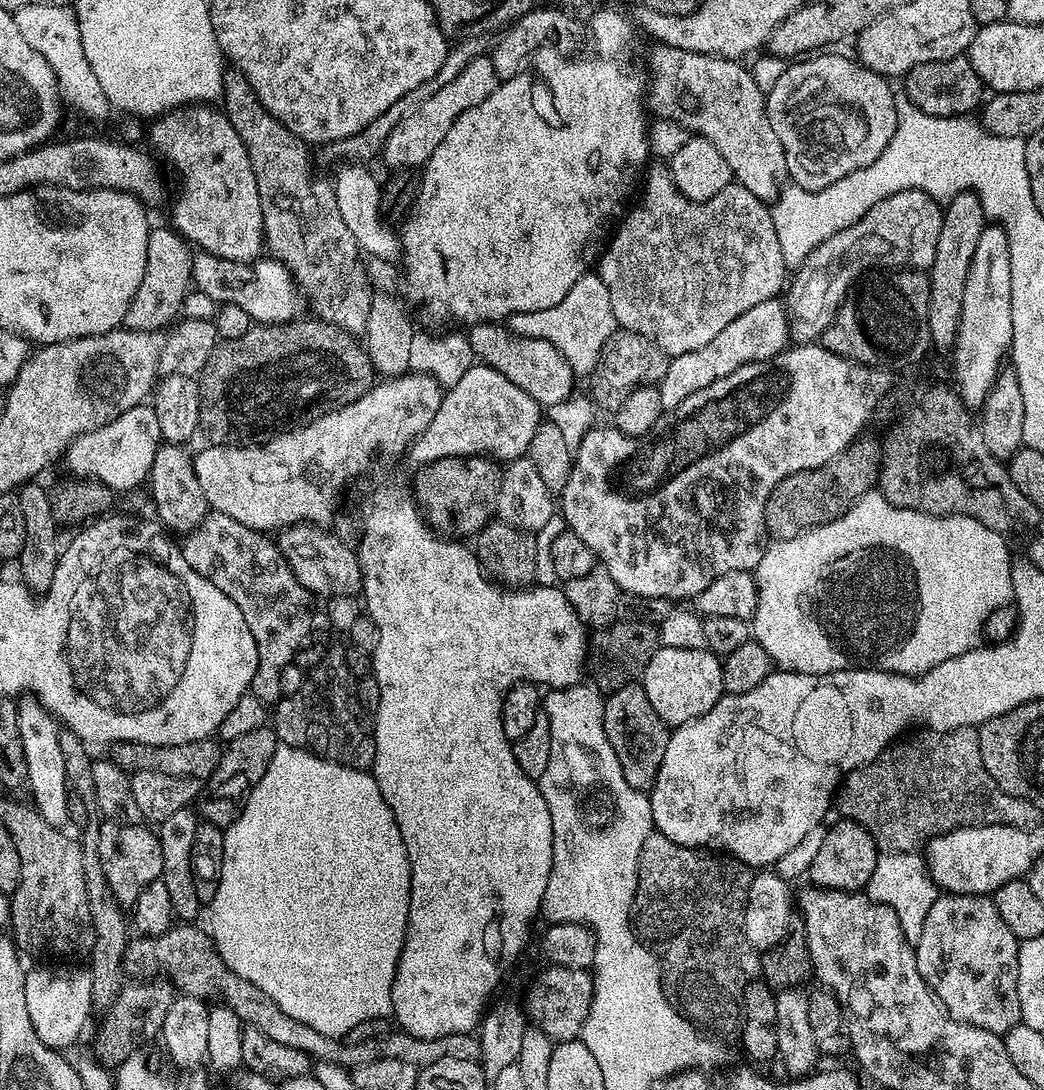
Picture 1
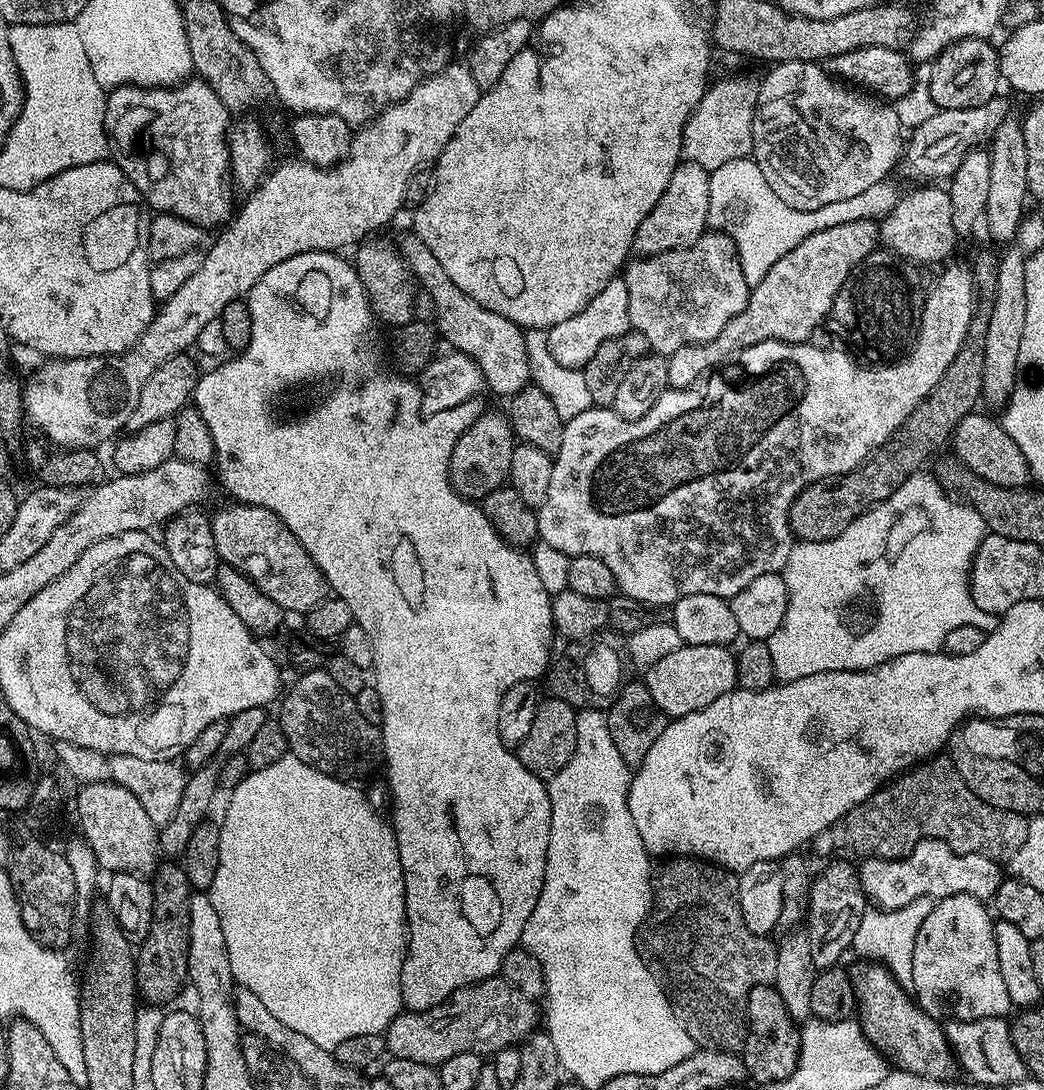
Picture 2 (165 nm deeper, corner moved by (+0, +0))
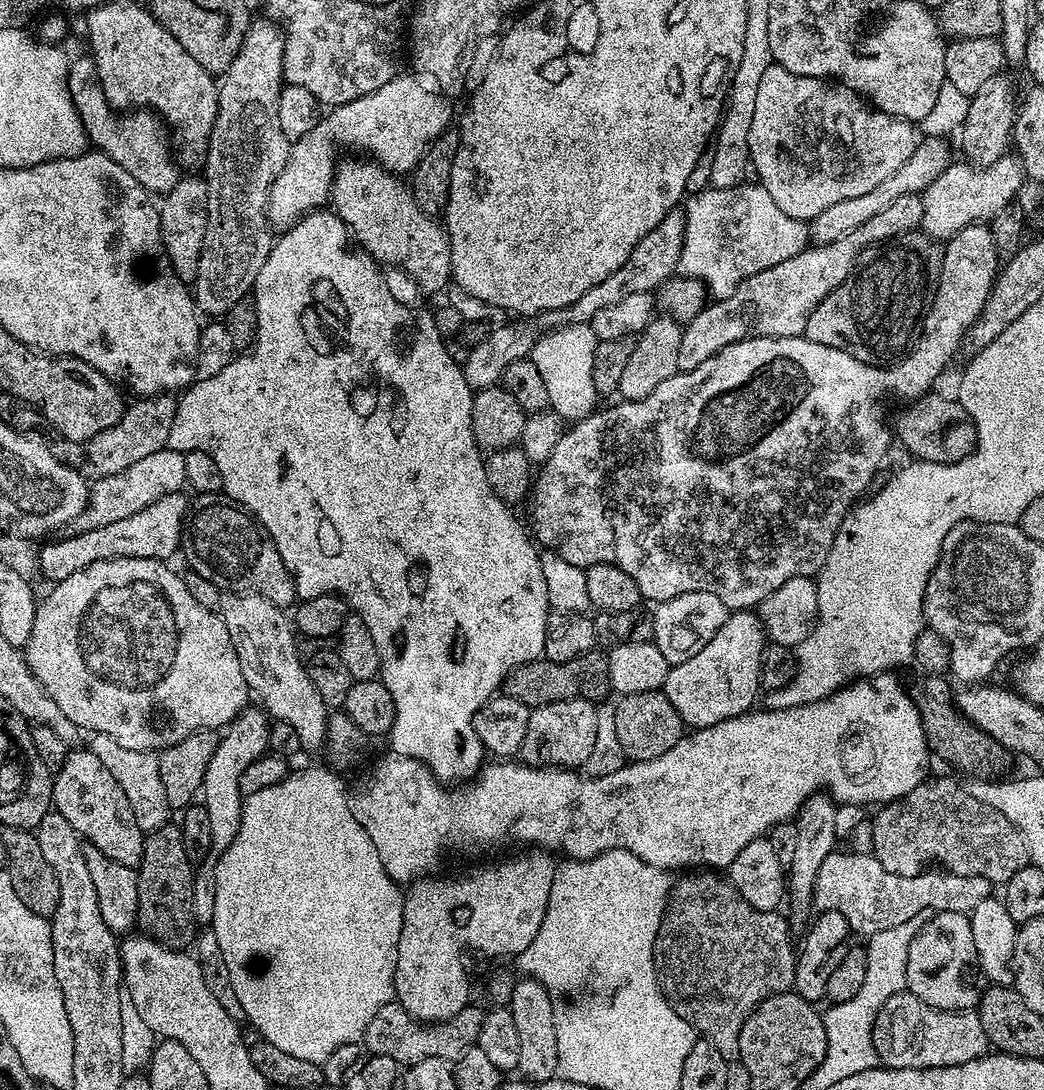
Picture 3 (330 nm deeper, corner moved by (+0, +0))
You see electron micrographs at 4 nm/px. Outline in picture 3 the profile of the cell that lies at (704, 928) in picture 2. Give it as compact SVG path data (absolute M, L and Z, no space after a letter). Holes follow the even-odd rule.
M696 870L691 873L692 879L684 878L680 883L675 883L671 889L669 897L669 906L660 922L660 929L656 933L656 941L653 945L653 967L656 979L660 983L662 995L672 1009L676 1011L677 1017L685 1020L693 1031L699 1033L703 1039L708 1040L718 1050L718 1054L722 1054L725 1060L732 1062L740 1055L738 1050L738 1034L742 1034L742 1026L746 1022L746 1018L750 1018L750 1014L756 1007L762 1003L766 997L773 996L779 992L787 992L796 983L796 954L797 949L792 946L793 933L790 931L790 924L787 919L780 917L779 911L763 912L754 906L750 906L750 902L746 902L746 898L742 898L738 894L738 890L723 875L717 874L712 870Z

